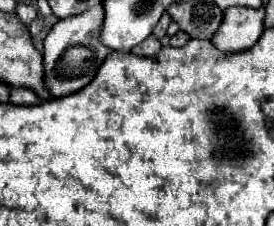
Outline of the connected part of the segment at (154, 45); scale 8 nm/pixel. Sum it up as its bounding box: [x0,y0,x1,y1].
[131,36,161,56]

